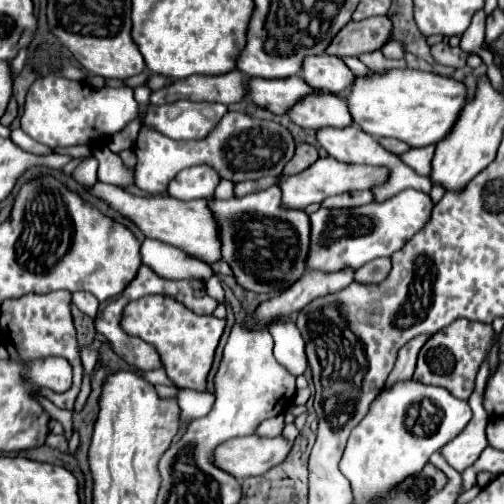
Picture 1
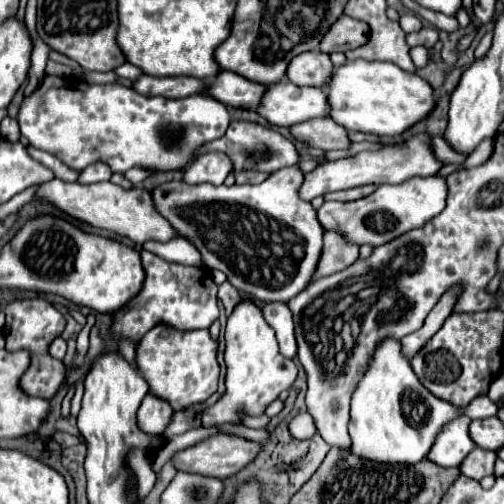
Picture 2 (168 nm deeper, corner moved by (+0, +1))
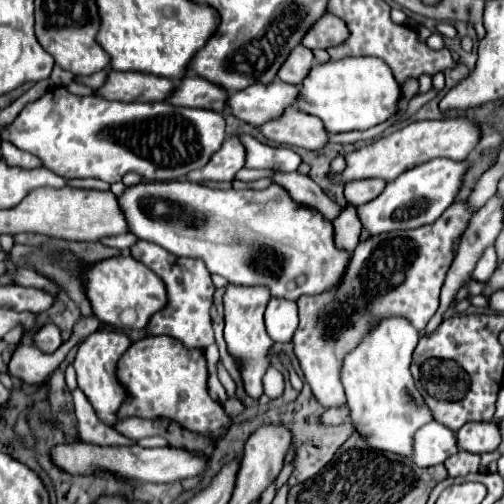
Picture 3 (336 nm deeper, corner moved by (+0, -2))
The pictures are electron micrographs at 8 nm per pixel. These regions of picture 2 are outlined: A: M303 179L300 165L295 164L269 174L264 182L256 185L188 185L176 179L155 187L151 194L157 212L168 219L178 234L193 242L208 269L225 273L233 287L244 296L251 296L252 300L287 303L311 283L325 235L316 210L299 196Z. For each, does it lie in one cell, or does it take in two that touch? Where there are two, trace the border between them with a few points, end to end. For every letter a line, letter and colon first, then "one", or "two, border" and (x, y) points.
A: one

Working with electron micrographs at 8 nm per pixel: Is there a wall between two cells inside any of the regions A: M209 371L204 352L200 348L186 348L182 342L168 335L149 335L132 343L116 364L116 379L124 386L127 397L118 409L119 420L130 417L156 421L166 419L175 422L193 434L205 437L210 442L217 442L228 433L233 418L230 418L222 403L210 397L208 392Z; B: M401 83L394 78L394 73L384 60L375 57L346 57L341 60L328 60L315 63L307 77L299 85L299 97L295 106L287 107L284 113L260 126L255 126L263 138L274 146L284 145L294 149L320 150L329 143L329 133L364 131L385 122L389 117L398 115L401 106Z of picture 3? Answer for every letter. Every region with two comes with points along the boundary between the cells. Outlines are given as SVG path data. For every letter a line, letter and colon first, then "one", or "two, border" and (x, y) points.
A: one
B: two, border (294, 106), (306, 113), (315, 115), (328, 133)

